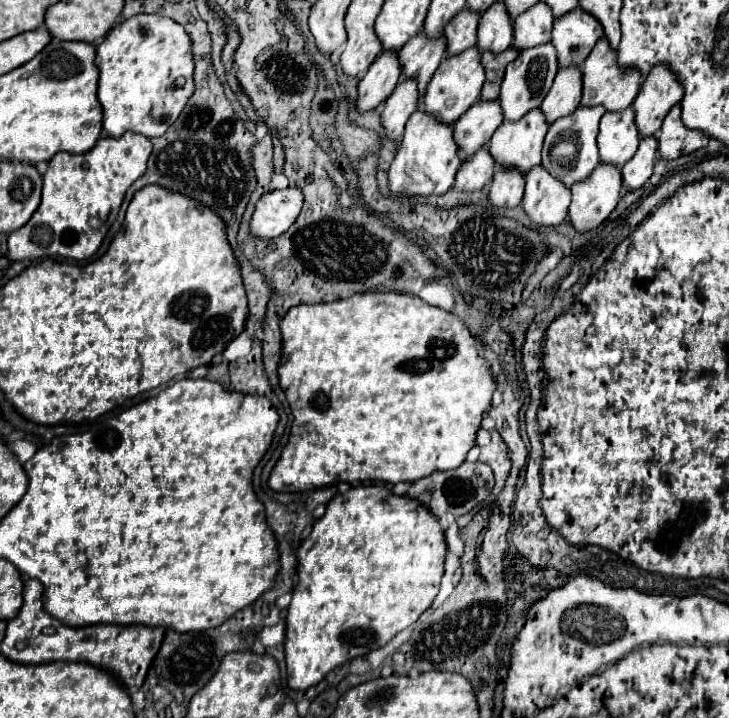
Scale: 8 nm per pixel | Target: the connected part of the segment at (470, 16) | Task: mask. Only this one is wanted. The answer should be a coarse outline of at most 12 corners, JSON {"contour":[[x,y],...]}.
{"contour":[[464,9],[444,29],[446,57],[476,45],[478,13]]}

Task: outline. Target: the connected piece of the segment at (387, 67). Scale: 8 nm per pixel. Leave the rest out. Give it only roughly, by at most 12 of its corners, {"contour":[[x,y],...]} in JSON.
{"contour":[[380,53],[358,85],[358,113],[378,109],[398,85],[398,55]]}

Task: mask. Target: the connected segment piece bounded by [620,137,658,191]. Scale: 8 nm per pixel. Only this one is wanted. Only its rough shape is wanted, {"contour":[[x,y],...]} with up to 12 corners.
{"contour":[[656,137],[640,141],[620,169],[626,191],[650,179],[658,151]]}

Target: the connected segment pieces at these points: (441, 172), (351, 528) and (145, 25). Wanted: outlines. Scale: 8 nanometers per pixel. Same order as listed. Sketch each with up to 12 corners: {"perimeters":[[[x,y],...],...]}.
{"perimeters":[[[420,109],[388,169],[390,195],[444,195],[452,127]],[[334,495],[296,551],[288,687],[384,647],[438,595],[444,529]],[[140,13],[96,47],[110,137],[160,137],[194,89],[190,37]]]}

